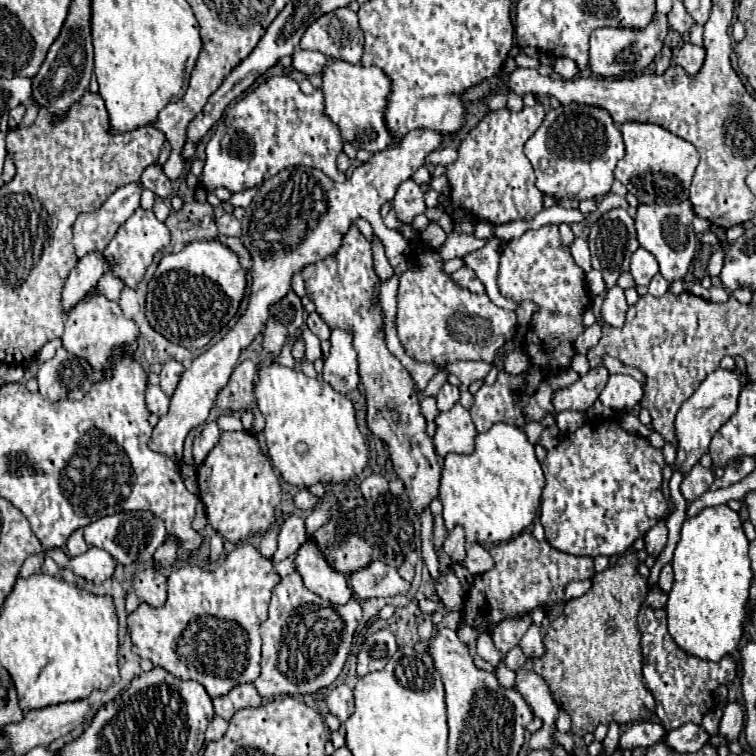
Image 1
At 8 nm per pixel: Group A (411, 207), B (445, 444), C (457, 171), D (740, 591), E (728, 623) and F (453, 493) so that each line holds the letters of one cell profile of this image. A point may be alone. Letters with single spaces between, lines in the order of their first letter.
A
B
C
D E
F

